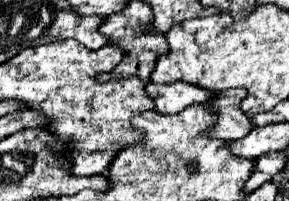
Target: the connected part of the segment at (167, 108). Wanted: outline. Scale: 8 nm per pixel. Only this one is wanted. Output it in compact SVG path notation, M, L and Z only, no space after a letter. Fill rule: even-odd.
M189 82L177 84L147 84L147 94L155 102L155 110L161 114L177 114L191 104L205 104L217 96L217 92L193 86Z

